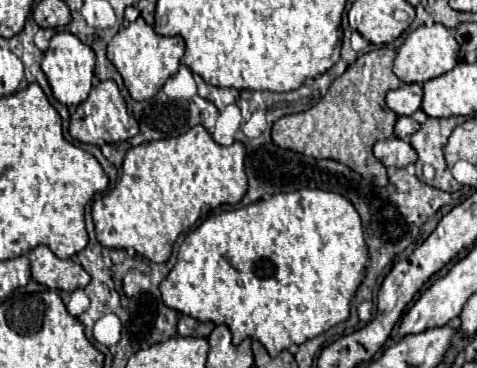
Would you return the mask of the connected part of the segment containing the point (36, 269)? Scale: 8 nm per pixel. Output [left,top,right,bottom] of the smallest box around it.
[27,245,91,293]

